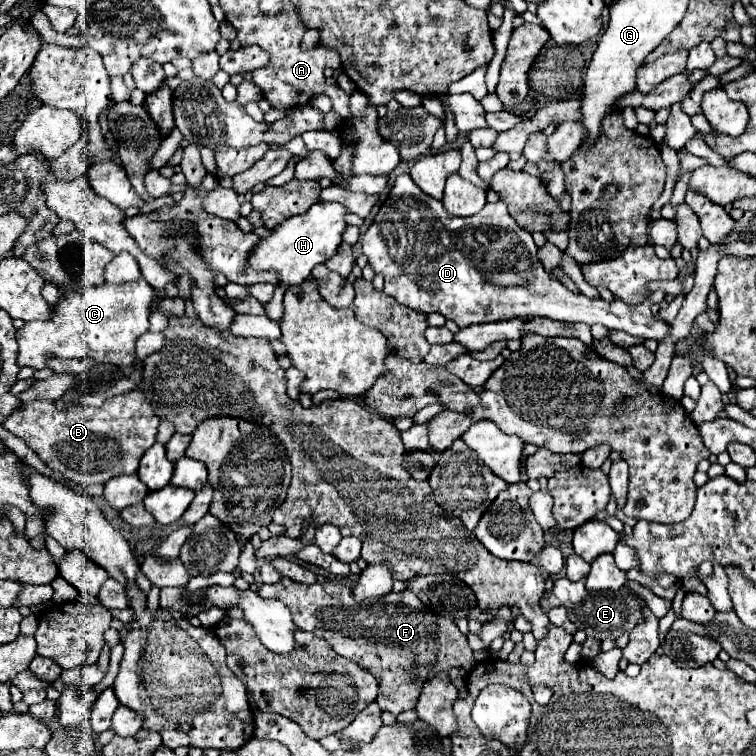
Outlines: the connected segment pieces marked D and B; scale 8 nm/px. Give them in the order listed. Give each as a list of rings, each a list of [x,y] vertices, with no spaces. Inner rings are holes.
[[[401,174],[395,178],[387,200],[381,204],[379,212],[375,214],[373,224],[361,236],[361,248],[375,274],[383,274],[385,278],[383,292],[387,296],[423,314],[441,312],[447,320],[453,320],[459,328],[467,328],[479,322],[515,318],[515,316],[543,316],[563,322],[565,320],[585,322],[589,326],[603,324],[611,330],[623,330],[635,338],[643,340],[653,338],[657,342],[665,340],[671,334],[671,326],[651,312],[651,306],[665,298],[665,292],[651,292],[647,300],[639,304],[627,304],[619,298],[615,298],[613,302],[605,302],[601,298],[593,300],[583,294],[573,294],[543,270],[531,234],[519,228],[517,222],[509,216],[507,204],[503,204],[501,200],[495,204],[485,204],[481,214],[475,216],[465,216],[465,218],[447,216],[443,202],[425,196],[425,192],[417,188],[417,184],[411,180],[409,174]]]
[[[135,388],[127,394],[107,398],[99,408],[73,404],[59,410],[57,400],[37,398],[23,402],[1,426],[25,440],[51,470],[57,470],[73,482],[91,486],[105,484],[115,476],[135,474],[139,460],[155,444],[159,422],[161,418],[155,416],[143,390]]]

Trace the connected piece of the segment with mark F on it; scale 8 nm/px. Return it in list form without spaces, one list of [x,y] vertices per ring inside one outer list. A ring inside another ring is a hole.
[[[281,578],[275,584],[261,584],[259,596],[281,600],[291,610],[297,628],[327,640],[339,656],[367,668],[379,682],[377,704],[395,716],[415,708],[423,684],[437,672],[475,666],[473,650],[457,624],[425,608],[409,590],[391,592],[379,600],[355,600],[351,586],[335,580],[309,586]]]

